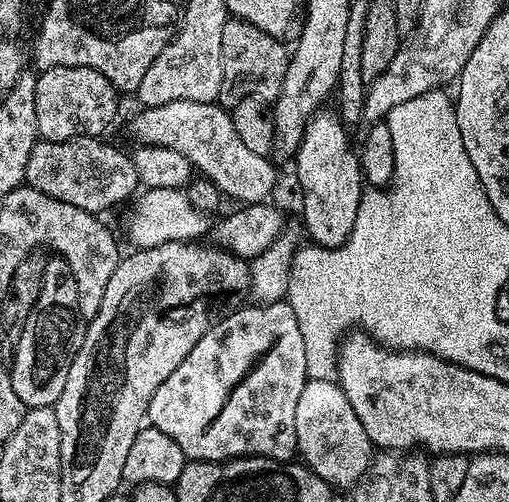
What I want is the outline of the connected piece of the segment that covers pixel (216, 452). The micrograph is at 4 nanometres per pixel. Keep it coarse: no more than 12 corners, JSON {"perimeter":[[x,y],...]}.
{"perimeter":[[286,300],[211,323],[150,399],[190,460],[298,452]]}

